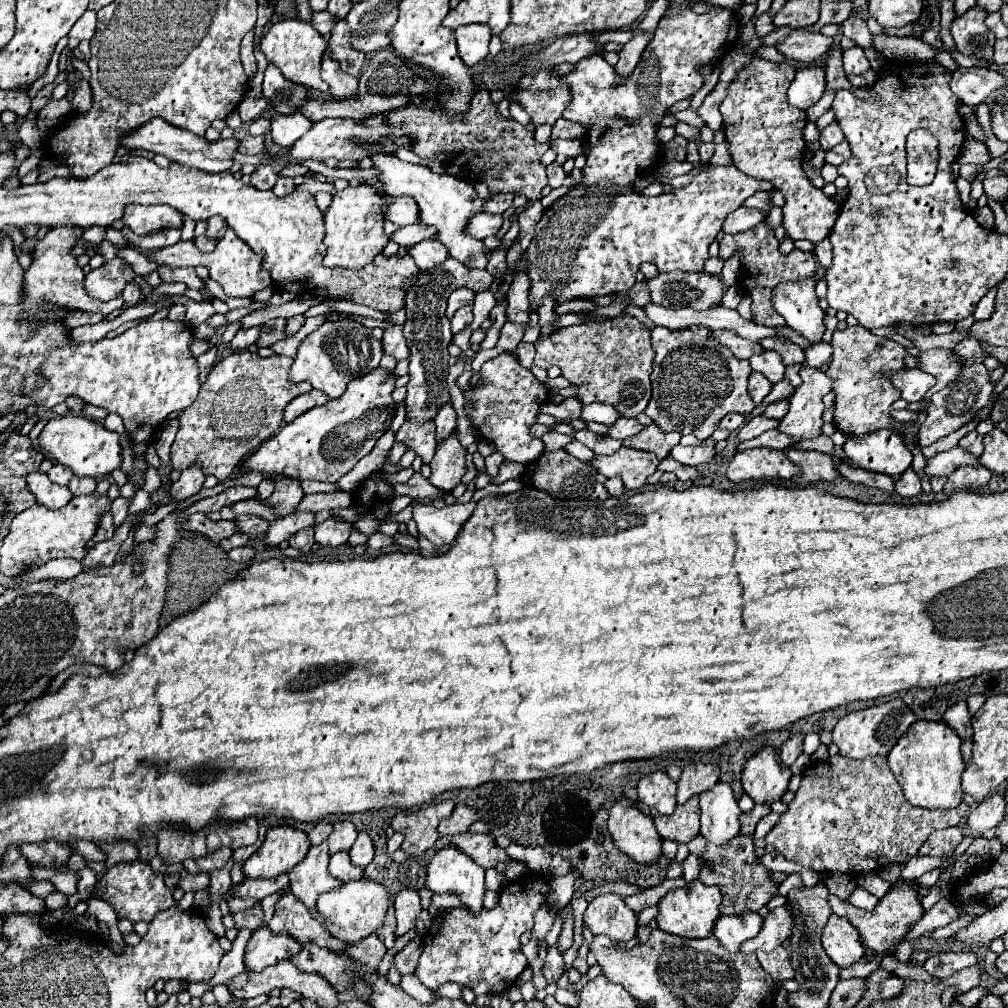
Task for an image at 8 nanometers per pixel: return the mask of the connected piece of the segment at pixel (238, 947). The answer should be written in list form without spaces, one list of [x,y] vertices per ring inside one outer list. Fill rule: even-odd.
[[[248,928],[238,930],[238,938],[234,940],[232,950],[226,952],[222,956],[222,960],[220,960],[220,968],[218,968],[216,976],[214,976],[216,984],[226,984],[228,978],[232,978],[232,976],[246,970],[246,966],[244,966],[244,948],[246,948],[250,936],[252,936],[252,930],[248,930]]]

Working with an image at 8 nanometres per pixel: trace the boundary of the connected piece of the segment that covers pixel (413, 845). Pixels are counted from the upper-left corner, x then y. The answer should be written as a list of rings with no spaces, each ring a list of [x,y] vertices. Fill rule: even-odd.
[[[444,800],[440,804],[428,804],[416,812],[398,812],[392,818],[392,828],[406,834],[402,850],[408,856],[422,856],[426,850],[430,850],[438,840],[436,828],[440,820],[450,818],[454,808],[456,804],[452,800]]]

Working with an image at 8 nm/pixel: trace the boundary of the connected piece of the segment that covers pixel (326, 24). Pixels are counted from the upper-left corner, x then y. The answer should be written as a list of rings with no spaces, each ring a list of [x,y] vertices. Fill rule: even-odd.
[[[324,10],[324,12],[312,12],[310,24],[312,24],[320,34],[328,34],[328,32],[334,28],[336,20],[334,20],[332,16],[328,16],[328,12]]]

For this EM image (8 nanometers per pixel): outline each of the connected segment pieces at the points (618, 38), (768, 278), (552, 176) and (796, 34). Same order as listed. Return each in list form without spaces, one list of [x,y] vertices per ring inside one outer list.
[[[618,30],[618,32],[604,32],[598,36],[598,42],[600,44],[606,44],[606,42],[618,42],[618,44],[626,44],[628,40],[632,38],[632,30]]]
[[[760,222],[758,226],[754,226],[746,232],[740,232],[740,234],[724,234],[724,238],[720,240],[720,254],[718,256],[722,260],[728,260],[736,252],[740,254],[740,264],[744,268],[739,285],[752,298],[752,320],[756,324],[764,324],[764,326],[772,326],[772,328],[786,326],[784,318],[772,308],[772,292],[786,278],[812,278],[816,274],[814,254],[802,252],[802,250],[794,250],[790,254],[780,254],[778,240],[766,222]]]
[[[550,164],[548,168],[546,168],[546,172],[548,172],[548,186],[550,188],[560,188],[562,184],[564,184],[564,180],[566,180],[566,174],[564,174],[564,170],[562,170],[562,166],[560,164]]]
[[[798,28],[792,30],[788,36],[784,36],[782,40],[778,40],[774,46],[786,58],[796,60],[798,64],[814,64],[828,54],[834,42],[822,32],[810,32],[806,28]]]

